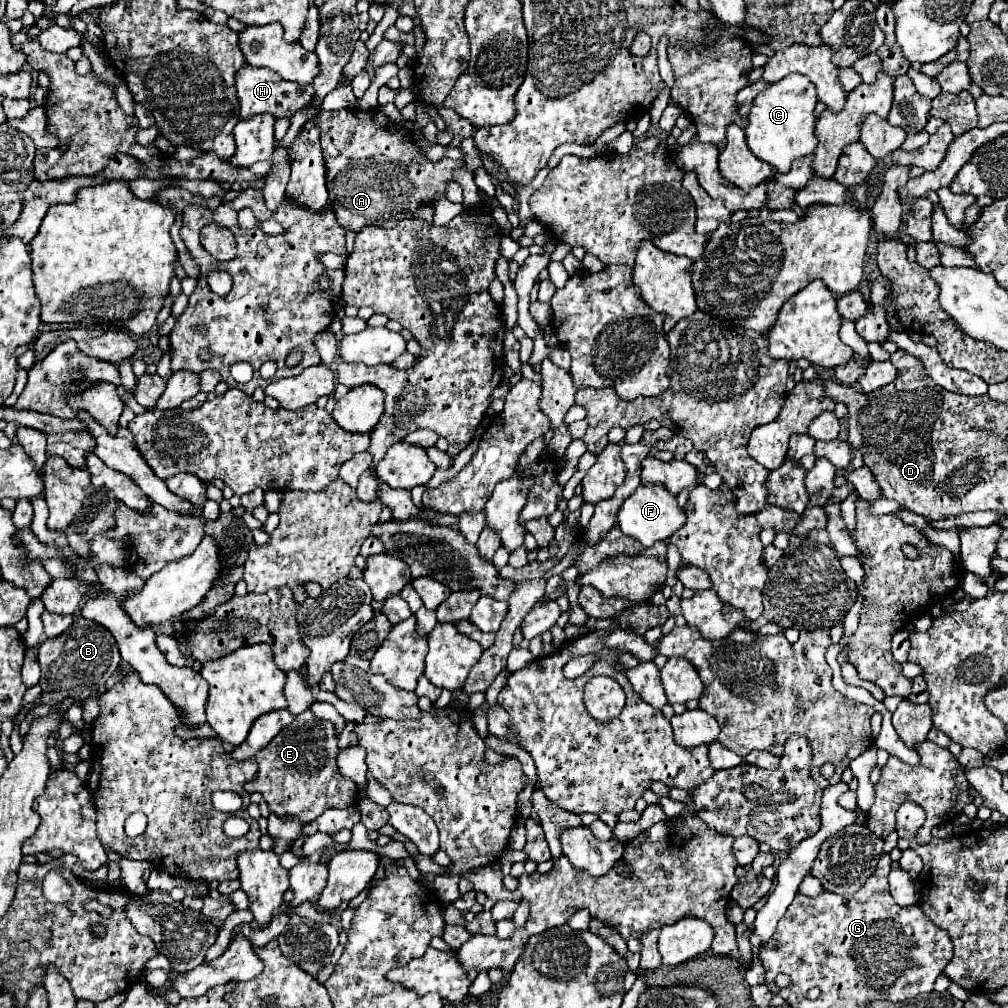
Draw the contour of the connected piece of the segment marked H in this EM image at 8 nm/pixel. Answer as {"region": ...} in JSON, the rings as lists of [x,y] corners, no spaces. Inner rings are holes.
{"region":[[[244,64],[236,72],[236,90],[238,90],[238,102],[240,102],[240,118],[250,118],[250,116],[264,114],[264,112],[270,112],[274,116],[296,114],[298,110],[310,104],[310,98],[314,92],[312,86],[298,86],[296,82],[286,82],[274,70],[254,68],[248,64]]]}

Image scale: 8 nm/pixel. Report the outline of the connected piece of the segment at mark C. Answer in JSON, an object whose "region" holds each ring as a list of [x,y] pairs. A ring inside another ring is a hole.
{"region":[[[788,74],[760,92],[752,102],[746,126],[746,140],[754,156],[768,162],[776,172],[788,172],[794,158],[812,154],[818,144],[814,136],[816,102],[816,88],[802,74]]]}

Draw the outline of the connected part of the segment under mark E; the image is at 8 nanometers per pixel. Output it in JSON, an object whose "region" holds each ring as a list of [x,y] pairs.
{"region":[[[306,710],[254,756],[258,762],[258,774],[250,784],[246,784],[246,790],[260,792],[268,802],[270,812],[278,816],[292,814],[308,824],[330,806],[348,808],[356,804],[356,786],[338,774],[336,754],[338,740],[334,738],[334,724],[318,720],[310,710]]]}

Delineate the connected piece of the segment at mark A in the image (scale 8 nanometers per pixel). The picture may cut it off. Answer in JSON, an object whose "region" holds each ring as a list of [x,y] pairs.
{"region":[[[336,110],[336,112],[320,112],[316,126],[320,128],[320,144],[322,154],[326,162],[326,186],[330,194],[330,206],[338,216],[338,222],[346,230],[360,232],[364,226],[382,226],[382,228],[394,228],[400,220],[412,218],[418,208],[424,204],[434,204],[436,196],[446,196],[448,182],[454,180],[454,170],[464,168],[462,160],[450,160],[442,158],[440,162],[432,164],[428,162],[414,142],[404,136],[410,134],[400,124],[386,120],[386,116],[380,110]]]}

